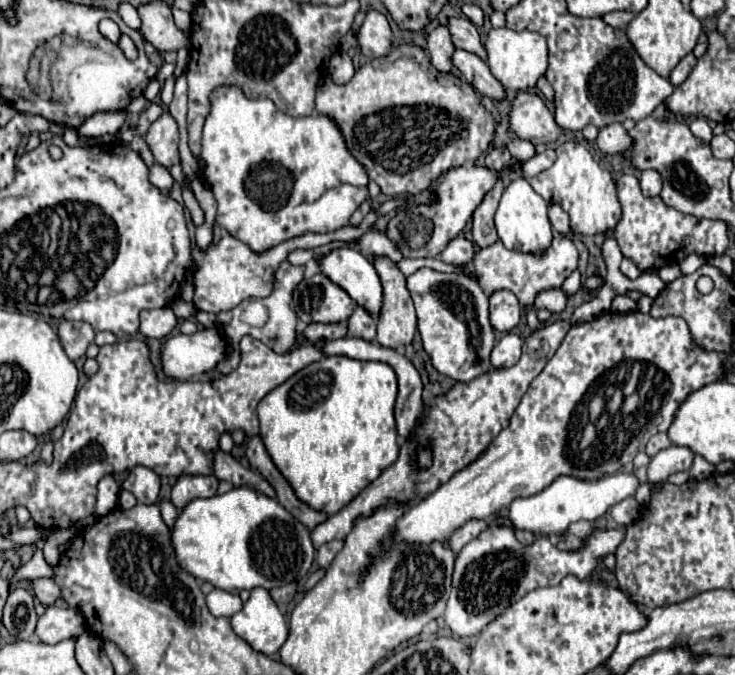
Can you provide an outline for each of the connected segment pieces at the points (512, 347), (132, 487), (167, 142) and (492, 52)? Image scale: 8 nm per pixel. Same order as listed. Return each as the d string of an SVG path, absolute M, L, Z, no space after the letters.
M506 334L492 350L492 366L494 368L510 368L520 360L522 338L516 334Z
M136 466L128 472L124 488L130 490L140 504L158 504L160 478L144 466Z
M164 112L146 132L146 144L154 154L154 160L166 168L170 168L172 164L180 162L180 154L178 154L178 142L180 142L180 134L178 134L178 124L176 120Z
M492 28L488 32L484 46L488 50L488 66L506 90L512 90L512 92L532 90L536 88L538 78L546 74L548 48L546 48L546 38L538 32L530 32L530 30L516 32L510 28Z

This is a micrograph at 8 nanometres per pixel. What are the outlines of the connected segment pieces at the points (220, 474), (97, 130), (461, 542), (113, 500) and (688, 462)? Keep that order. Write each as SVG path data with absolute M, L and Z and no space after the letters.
M216 450L216 458L214 458L214 476L219 481L232 482L234 486L246 486L246 488L262 492L262 494L266 494L270 498L276 496L274 488L266 482L266 478L262 474L258 474L258 472L254 472L250 468L244 468L230 454L224 454L220 450Z
M124 112L94 114L90 120L86 120L86 124L82 124L78 128L78 134L86 136L86 138L98 138L98 136L104 136L104 134L116 134L122 128L124 118L126 118Z
M468 520L462 528L458 528L458 532L454 532L454 536L450 536L448 546L454 552L460 552L470 540L474 540L480 532L484 532L488 528L486 520Z
M110 474L104 476L98 482L98 496L96 496L96 510L94 510L94 514L96 516L106 516L112 510L116 510L118 508L118 494L120 494L120 488L118 488L116 480Z
M670 446L662 452L658 452L650 464L648 464L648 482L650 484L660 484L668 480L668 476L680 472L680 470L690 470L694 460L694 452L686 446Z

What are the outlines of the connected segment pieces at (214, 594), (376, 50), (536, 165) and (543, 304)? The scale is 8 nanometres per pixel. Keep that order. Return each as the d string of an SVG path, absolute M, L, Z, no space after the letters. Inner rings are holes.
M214 588L208 596L206 596L206 602L208 602L208 608L214 616L226 616L230 618L232 614L236 614L240 608L242 608L242 600L240 596L234 596L226 590L220 590L220 588Z
M370 10L366 14L366 20L358 30L358 44L362 54L368 58L378 58L388 54L392 46L392 30L382 12Z
M546 148L544 152L536 154L534 158L530 158L528 162L524 162L524 164L518 166L518 168L522 168L522 172L524 172L526 178L532 178L532 176L536 176L538 172L550 168L550 164L554 164L554 160L556 160L556 152L554 152L552 148Z
M550 288L550 290L540 292L536 296L534 306L536 306L536 310L546 308L550 312L562 312L566 308L566 300L568 300L568 296L566 296L566 292L562 288Z

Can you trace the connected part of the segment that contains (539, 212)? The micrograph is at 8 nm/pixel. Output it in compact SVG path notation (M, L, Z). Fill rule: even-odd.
M518 178L510 182L500 198L500 206L496 210L496 230L498 238L504 242L506 248L510 250L520 250L520 252L536 252L536 250L546 250L552 240L552 226L548 222L548 204L540 194L534 192L534 188L528 184L526 178Z

